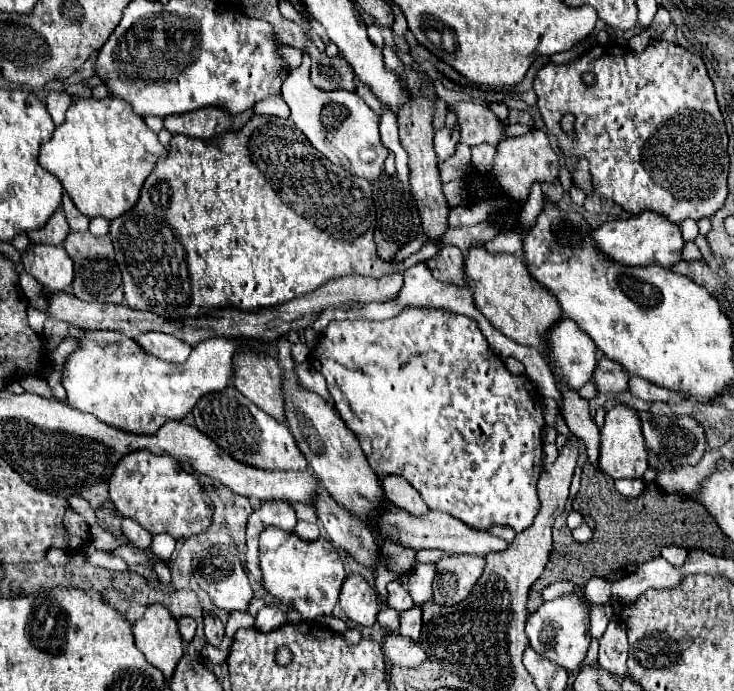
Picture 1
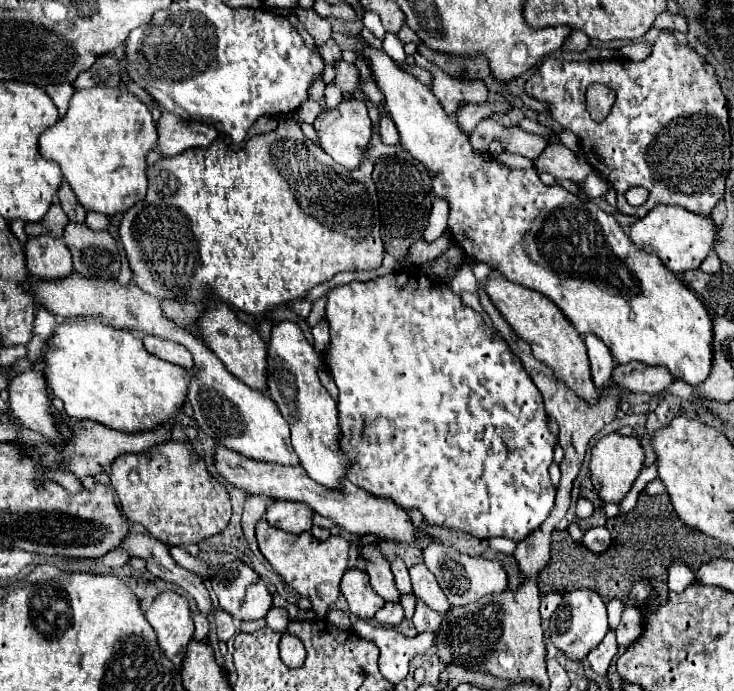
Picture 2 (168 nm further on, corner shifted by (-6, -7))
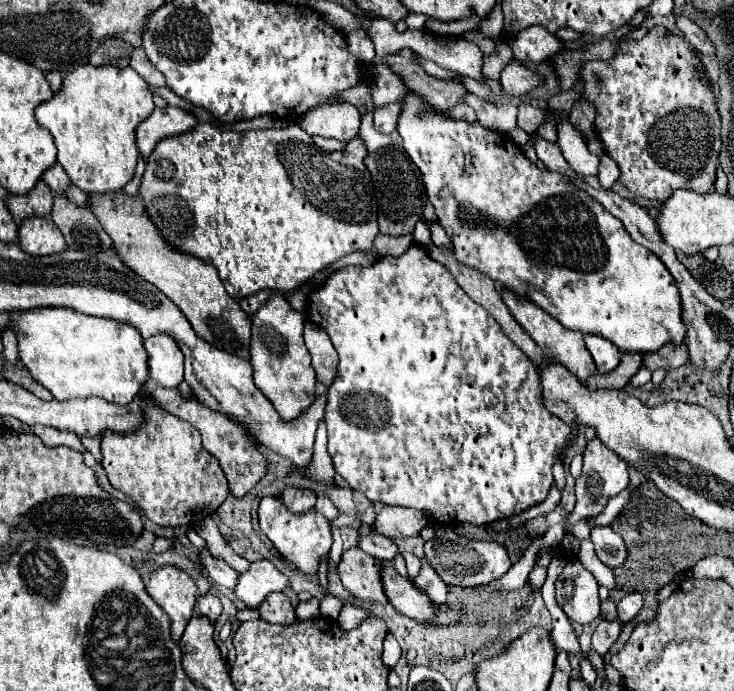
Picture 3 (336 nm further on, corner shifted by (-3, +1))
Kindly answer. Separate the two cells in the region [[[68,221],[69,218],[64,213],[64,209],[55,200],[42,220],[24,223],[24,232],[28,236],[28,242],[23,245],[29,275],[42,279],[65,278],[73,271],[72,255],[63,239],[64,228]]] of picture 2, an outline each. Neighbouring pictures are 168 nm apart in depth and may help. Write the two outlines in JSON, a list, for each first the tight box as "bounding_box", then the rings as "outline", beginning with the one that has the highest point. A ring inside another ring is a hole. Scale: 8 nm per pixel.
[{"bounding_box":[24,200,69,238],"outline":[[[55,200],[42,220],[24,223],[24,232],[28,238],[41,235],[60,238],[63,237],[64,228],[68,221],[69,218],[64,213],[64,209],[62,209],[59,202]]]},{"bounding_box":[24,235,73,278],"outline":[[[41,235],[28,238],[24,245],[26,269],[35,278],[65,278],[73,271],[71,252],[63,237]]]}]

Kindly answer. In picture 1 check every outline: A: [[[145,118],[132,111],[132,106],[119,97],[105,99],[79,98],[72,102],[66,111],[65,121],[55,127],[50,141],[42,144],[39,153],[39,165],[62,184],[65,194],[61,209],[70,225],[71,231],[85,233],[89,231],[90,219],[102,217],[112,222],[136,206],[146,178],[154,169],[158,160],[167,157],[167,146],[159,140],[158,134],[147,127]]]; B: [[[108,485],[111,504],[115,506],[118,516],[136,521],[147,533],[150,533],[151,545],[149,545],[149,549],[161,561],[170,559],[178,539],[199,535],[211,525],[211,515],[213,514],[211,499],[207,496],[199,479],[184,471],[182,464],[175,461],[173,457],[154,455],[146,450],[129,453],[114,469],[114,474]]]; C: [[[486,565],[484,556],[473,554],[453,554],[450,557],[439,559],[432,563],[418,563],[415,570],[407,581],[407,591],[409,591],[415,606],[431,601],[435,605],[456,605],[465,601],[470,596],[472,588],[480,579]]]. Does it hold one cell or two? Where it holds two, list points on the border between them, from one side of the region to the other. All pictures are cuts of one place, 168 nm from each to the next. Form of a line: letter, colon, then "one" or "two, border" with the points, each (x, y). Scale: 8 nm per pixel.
A: two, border (65, 194), (73, 205), (89, 219)
B: two, border (151, 536), (166, 533), (177, 539)
C: two, border (436, 562), (436, 574), (431, 584), (431, 600)

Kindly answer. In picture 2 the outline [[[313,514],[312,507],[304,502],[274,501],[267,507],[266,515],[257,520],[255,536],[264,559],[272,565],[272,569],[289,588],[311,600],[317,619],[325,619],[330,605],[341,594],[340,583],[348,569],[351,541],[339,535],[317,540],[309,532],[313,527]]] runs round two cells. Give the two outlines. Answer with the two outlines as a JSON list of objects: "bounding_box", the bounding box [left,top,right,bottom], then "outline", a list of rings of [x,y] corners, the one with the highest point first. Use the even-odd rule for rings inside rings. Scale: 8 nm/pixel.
[{"bounding_box":[263,500,313,534],"outline":[[[277,500],[269,504],[263,519],[285,532],[300,534],[312,529],[313,514],[312,507],[304,502]]]},{"bounding_box":[255,519,350,619],"outline":[[[266,519],[257,520],[255,536],[264,559],[272,565],[283,581],[300,594],[311,600],[311,608],[317,619],[325,619],[327,611],[340,596],[342,575],[348,569],[350,540],[344,536],[331,535],[327,540],[317,540],[309,531],[300,534],[285,532],[271,526]]]}]

